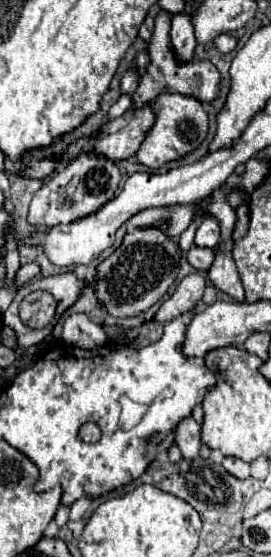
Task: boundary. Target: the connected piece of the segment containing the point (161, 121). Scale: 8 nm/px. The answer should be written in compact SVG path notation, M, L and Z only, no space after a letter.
M164 93L164 95L156 97L154 111L156 111L156 123L136 153L136 157L140 159L142 165L146 165L150 169L160 169L166 163L182 159L188 153L196 151L206 141L208 115L200 101L186 97L186 95L178 95L178 93L174 93L174 95Z

